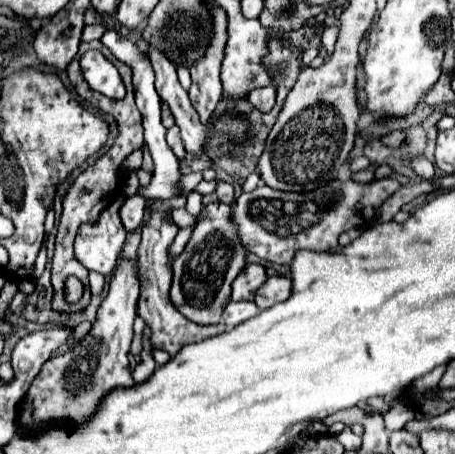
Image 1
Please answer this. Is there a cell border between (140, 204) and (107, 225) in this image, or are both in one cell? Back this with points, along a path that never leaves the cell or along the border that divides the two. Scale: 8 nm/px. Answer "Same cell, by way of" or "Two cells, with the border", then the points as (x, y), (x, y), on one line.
Two cells, with the border (128, 197), (120, 210), (121, 221), (123, 222), (123, 225), (125, 226), (125, 229), (128, 232)

